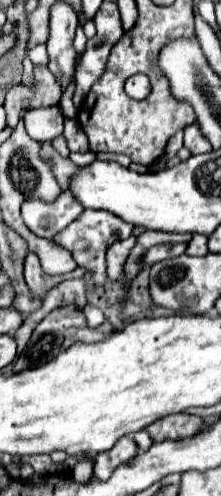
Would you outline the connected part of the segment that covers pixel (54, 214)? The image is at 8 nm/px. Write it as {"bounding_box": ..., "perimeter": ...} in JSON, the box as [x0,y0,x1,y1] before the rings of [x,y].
{"bounding_box":[23,191,83,237],"perimeter":[[[63,191],[55,203],[27,201],[23,203],[23,221],[39,237],[55,237],[83,213],[81,203],[75,203],[71,191]]]}

